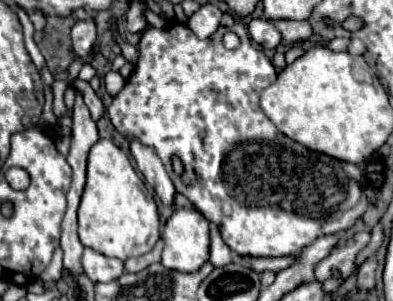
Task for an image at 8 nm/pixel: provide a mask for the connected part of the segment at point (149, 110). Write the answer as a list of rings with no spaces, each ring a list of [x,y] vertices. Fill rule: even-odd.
[[[171,24],[171,26],[161,28],[161,30],[157,30],[157,28],[147,28],[147,30],[143,30],[141,42],[139,42],[139,52],[141,52],[139,62],[135,64],[131,76],[127,78],[125,88],[119,92],[119,96],[113,98],[113,102],[111,102],[111,106],[109,106],[107,112],[109,112],[109,118],[111,118],[111,122],[113,122],[113,126],[117,128],[119,134],[123,134],[125,138],[139,138],[143,144],[149,144],[149,146],[153,146],[153,148],[157,150],[157,156],[161,158],[161,162],[165,164],[165,168],[169,170],[169,174],[171,174],[171,178],[173,178],[175,190],[181,192],[209,222],[213,222],[213,224],[219,228],[221,238],[225,240],[225,244],[227,244],[235,254],[239,254],[239,256],[255,256],[255,258],[295,256],[295,254],[301,252],[301,248],[305,248],[307,244],[311,244],[315,238],[327,234],[325,230],[327,230],[327,224],[329,224],[329,222],[339,220],[339,218],[343,216],[343,212],[347,212],[349,208],[353,208],[353,206],[359,202],[359,198],[361,198],[361,186],[359,186],[361,170],[359,170],[355,164],[349,166],[349,164],[345,164],[345,162],[341,162],[341,160],[335,160],[335,158],[331,158],[331,156],[327,156],[327,154],[313,152],[313,150],[305,148],[303,144],[287,138],[285,134],[281,134],[281,132],[273,126],[273,122],[263,114],[263,110],[261,110],[261,106],[259,106],[259,96],[261,96],[263,88],[267,88],[267,86],[277,78],[277,72],[275,72],[271,60],[269,60],[261,50],[257,50],[257,48],[253,46],[253,42],[251,42],[245,26],[235,24],[235,26],[231,26],[231,32],[235,32],[235,34],[239,36],[239,40],[241,40],[239,48],[235,48],[235,50],[227,50],[227,48],[223,46],[223,42],[221,42],[221,38],[223,38],[223,34],[225,34],[225,28],[223,28],[223,26],[221,26],[215,34],[211,34],[209,38],[205,38],[205,40],[199,40],[195,34],[191,34],[191,28],[185,26],[185,24]],[[173,156],[181,158],[181,162],[183,162],[185,166],[191,164],[191,168],[193,168],[195,174],[197,174],[197,184],[193,184],[193,186],[183,186],[183,184],[181,184],[179,174],[175,174],[173,168],[171,168],[171,158],[173,158]]]

